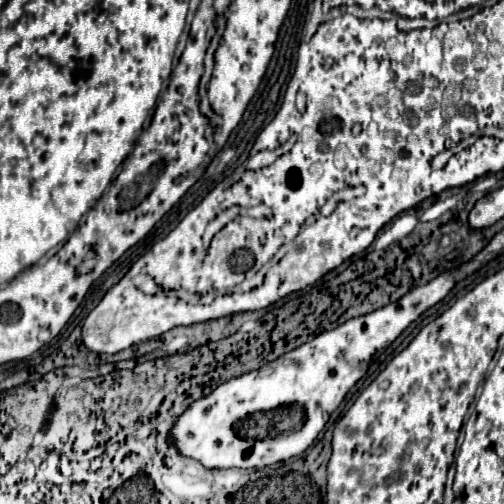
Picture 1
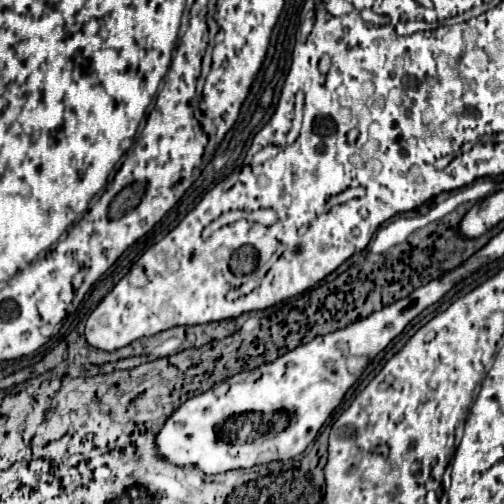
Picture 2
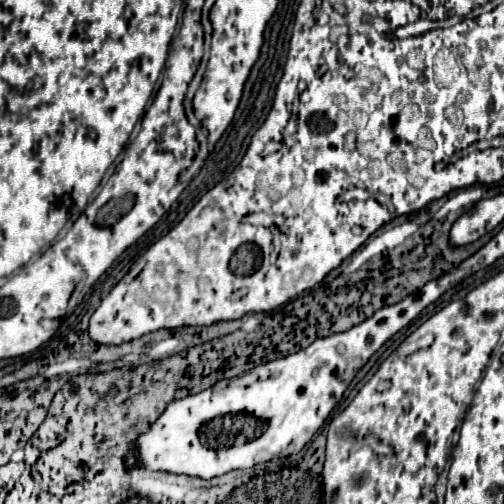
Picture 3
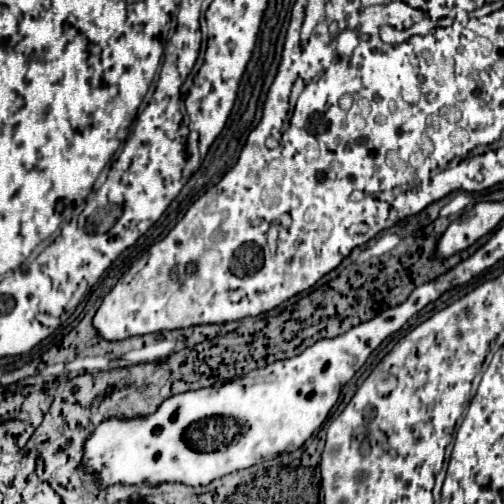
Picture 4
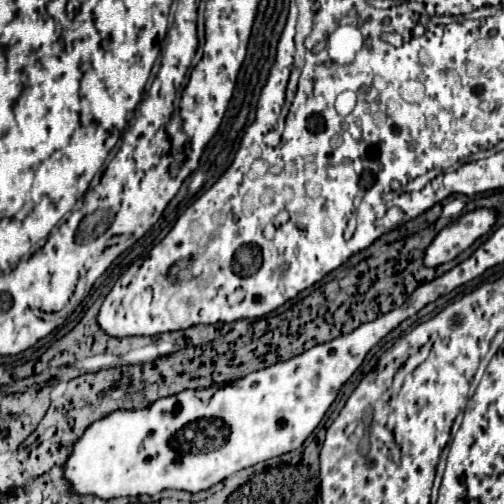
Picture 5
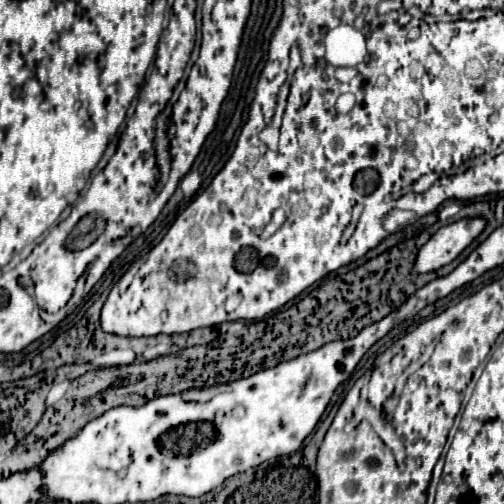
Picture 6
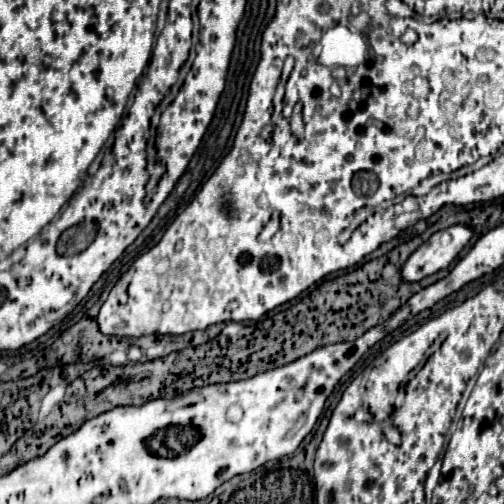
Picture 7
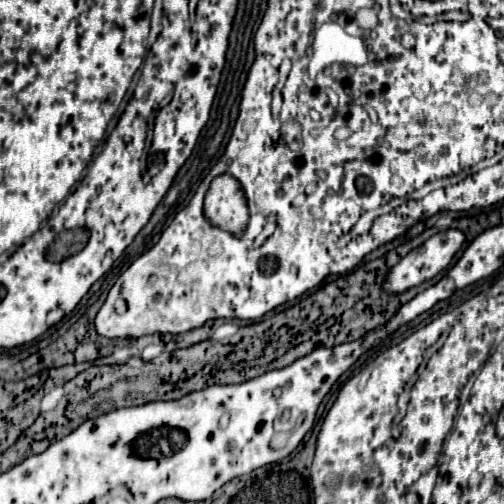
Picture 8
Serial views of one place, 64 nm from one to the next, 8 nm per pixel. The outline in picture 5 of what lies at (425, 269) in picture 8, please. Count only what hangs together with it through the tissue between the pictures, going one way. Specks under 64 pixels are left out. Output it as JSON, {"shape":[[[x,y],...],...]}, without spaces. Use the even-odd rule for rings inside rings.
{"shape":[[[480,208],[468,214],[462,214],[446,228],[442,228],[436,238],[424,250],[424,266],[436,268],[444,262],[454,260],[460,252],[474,244],[476,238],[486,234],[496,222],[496,212],[488,208]]]}

